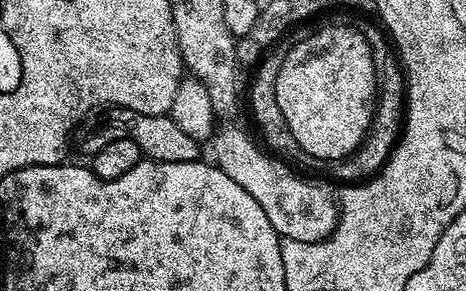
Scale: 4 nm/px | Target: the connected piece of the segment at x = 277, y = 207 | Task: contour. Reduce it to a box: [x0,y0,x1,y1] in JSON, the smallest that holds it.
[212,127,338,242]

